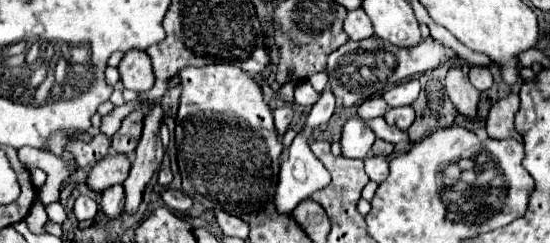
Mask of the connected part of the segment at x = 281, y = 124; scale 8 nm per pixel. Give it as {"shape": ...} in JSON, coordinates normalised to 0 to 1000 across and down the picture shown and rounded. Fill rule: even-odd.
{"shape":[[[522,432],[496,457],[498,510],[507,556],[507,572],[518,556],[533,477],[535,457],[529,432]]]}

